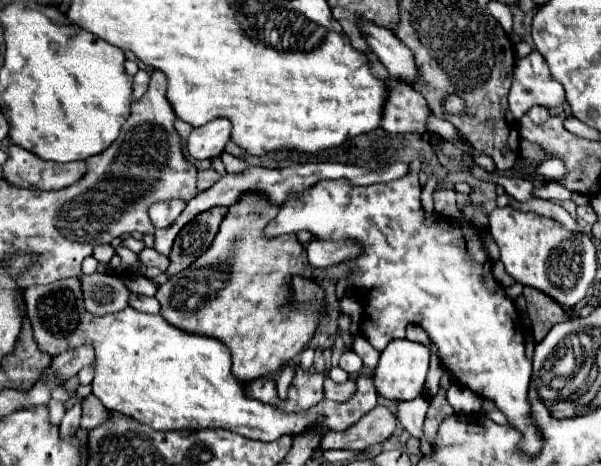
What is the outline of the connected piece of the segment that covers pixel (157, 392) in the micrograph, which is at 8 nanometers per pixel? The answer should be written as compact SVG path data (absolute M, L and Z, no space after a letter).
M69 277L61 279L49 285L31 285L25 289L25 305L27 305L27 317L33 327L33 337L35 343L43 353L49 353L51 357L61 355L65 351L77 349L81 345L91 345L95 349L95 359L93 359L93 395L109 409L109 411L119 411L125 415L131 415L135 419L143 419L145 423L151 423L155 429L201 429L201 427L221 427L229 429L237 435L243 435L247 439L257 439L257 441L275 441L281 435L297 435L305 427L319 423L327 431L345 431L351 427L351 423L359 421L367 411L371 411L377 405L377 391L373 385L371 377L361 375L357 379L357 391L355 395L345 401L329 401L323 399L319 405L315 405L309 411L303 413L283 413L271 405L253 401L245 397L243 383L233 379L231 375L231 355L229 349L211 337L203 335L193 335L185 333L173 325L169 325L161 315L149 315L135 311L133 307L123 309L123 313L111 313L111 315L91 315L85 309L83 303L83 289L79 277Z

